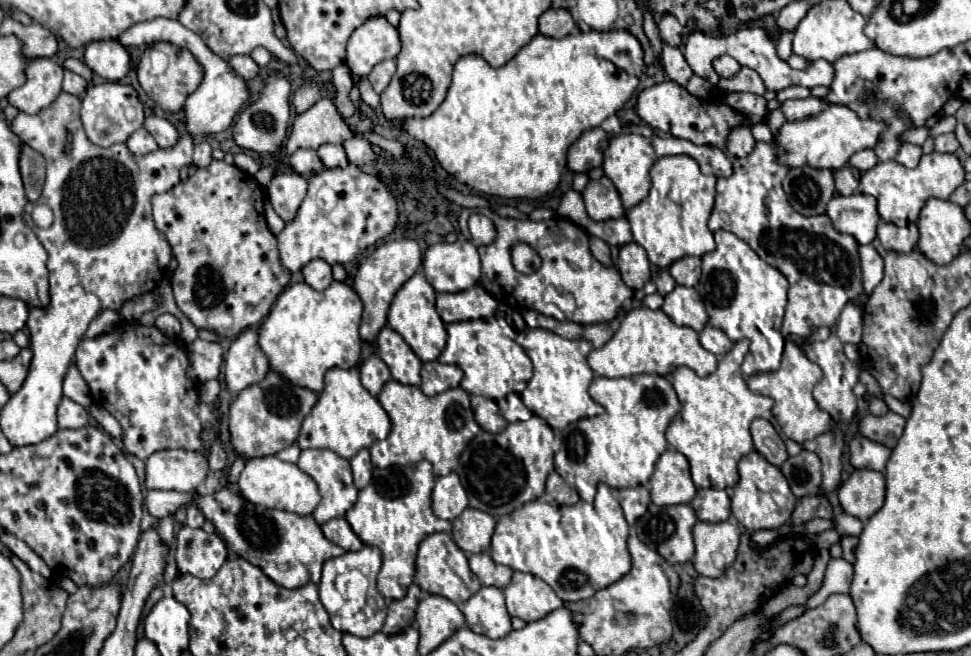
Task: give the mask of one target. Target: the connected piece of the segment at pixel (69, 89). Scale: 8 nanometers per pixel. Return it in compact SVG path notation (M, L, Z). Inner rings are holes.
M65 71L65 81L63 81L63 91L65 93L71 93L71 95L77 95L77 97L83 97L87 89L87 81L83 77L79 77L77 73L71 73L71 71Z

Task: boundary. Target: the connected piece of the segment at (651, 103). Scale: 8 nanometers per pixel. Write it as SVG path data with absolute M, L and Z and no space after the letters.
M665 81L653 87L643 89L637 95L637 115L651 127L655 127L657 117L667 117L669 119L669 133L679 137L679 139L687 139L695 145L713 145L725 151L725 139L729 135L729 131L737 125L751 125L751 123L759 123L765 121L767 109L765 109L765 99L755 95L755 93L725 93L719 99L699 99L695 95L689 95L685 89L681 89L679 85L675 85L673 81Z

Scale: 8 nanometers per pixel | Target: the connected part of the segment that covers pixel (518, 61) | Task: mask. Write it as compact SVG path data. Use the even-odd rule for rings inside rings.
M575 31L563 39L553 39L553 37L545 37L545 35L535 35L525 47L519 49L519 53L509 61L505 63L503 67L495 69L491 67L483 57L479 55L465 55L461 57L457 63L455 63L455 69L453 69L453 83L447 91L447 97L445 101L439 105L439 109L435 113L431 113L429 117L409 117L409 119L403 119L403 129L417 141L421 141L427 149L431 149L435 153L435 159L439 161L439 165L455 177L455 181L467 185L469 189L473 191L479 191L479 193L485 193L485 195L495 195L495 197L503 197L503 199L517 199L517 197L527 197L527 199L537 199L537 197L543 197L543 195L551 195L559 181L561 181L561 175L567 167L567 149L571 147L573 141L577 141L577 137L587 131L587 129L593 129L593 127L599 127L601 121L605 121L607 117L611 117L613 113L617 113L621 109L621 105L635 93L637 85L639 85L639 75L641 75L641 69L643 69L643 49L639 45L639 41L629 33L629 31L589 31L589 33L581 33L581 31Z

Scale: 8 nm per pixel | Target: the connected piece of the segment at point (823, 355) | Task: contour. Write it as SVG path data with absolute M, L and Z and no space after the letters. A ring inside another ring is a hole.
M831 327L831 335L825 341L811 341L811 343L803 343L803 353L807 355L809 361L815 361L819 365L819 369L823 371L823 379L815 385L815 401L819 403L821 409L825 409L833 421L837 423L849 423L855 415L857 403L855 403L855 395L853 395L853 385L859 379L859 367L855 367L843 353L843 343L839 341L835 327Z

